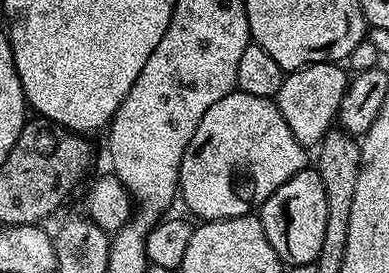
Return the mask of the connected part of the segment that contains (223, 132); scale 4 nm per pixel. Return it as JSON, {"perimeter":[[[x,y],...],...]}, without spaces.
{"perimeter":[[[240,91],[229,92],[216,106],[200,118],[200,126],[196,126],[196,134],[192,134],[192,142],[188,142],[188,150],[184,150],[184,158],[178,167],[178,190],[180,200],[186,203],[191,217],[199,216],[199,221],[227,220],[237,216],[248,216],[257,213],[262,203],[292,174],[307,167],[307,149],[288,130],[288,122],[284,122],[284,114],[280,114],[277,103],[271,97],[244,94]]]}

